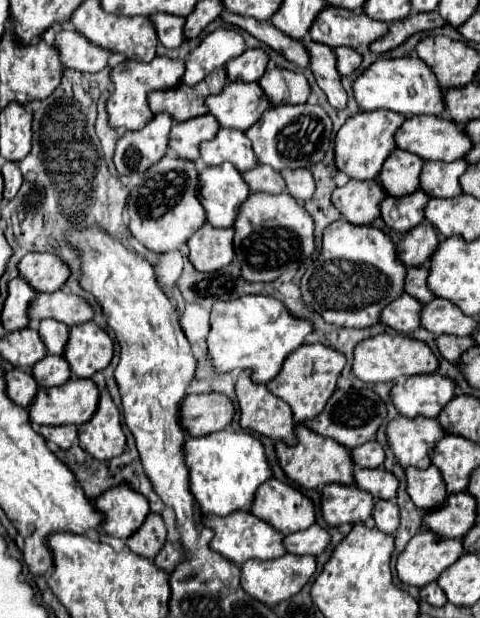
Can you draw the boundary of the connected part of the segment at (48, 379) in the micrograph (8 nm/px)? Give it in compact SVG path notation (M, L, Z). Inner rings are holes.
M46 355L32 367L32 377L36 379L38 387L56 387L70 379L70 369L62 355Z

